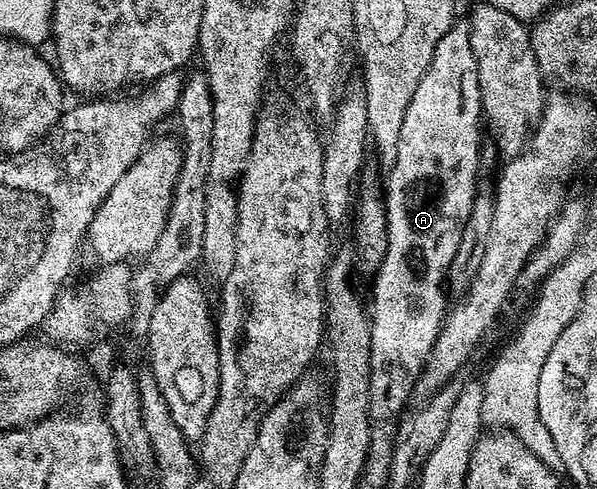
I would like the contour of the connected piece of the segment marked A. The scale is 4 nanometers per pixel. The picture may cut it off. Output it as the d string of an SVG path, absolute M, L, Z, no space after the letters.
M454 23L436 44L431 63L407 104L395 165L383 181L387 255L383 255L383 263L371 281L370 422L389 421L400 415L441 330L447 312L443 288L447 270L478 188L477 127L482 123L469 26Z

